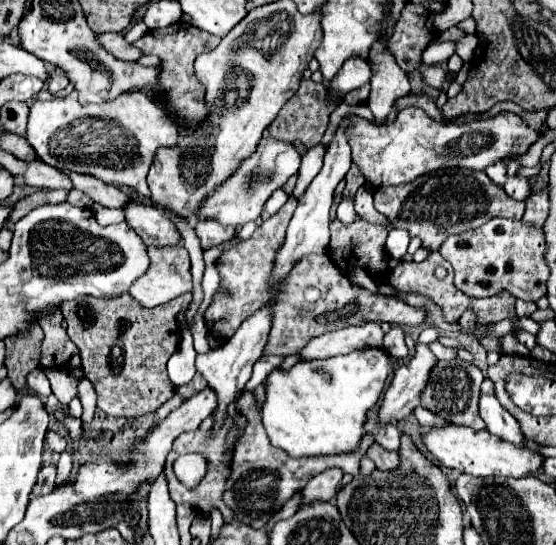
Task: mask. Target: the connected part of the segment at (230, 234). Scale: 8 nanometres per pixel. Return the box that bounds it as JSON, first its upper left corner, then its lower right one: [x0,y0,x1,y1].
[194,220,236,250]

